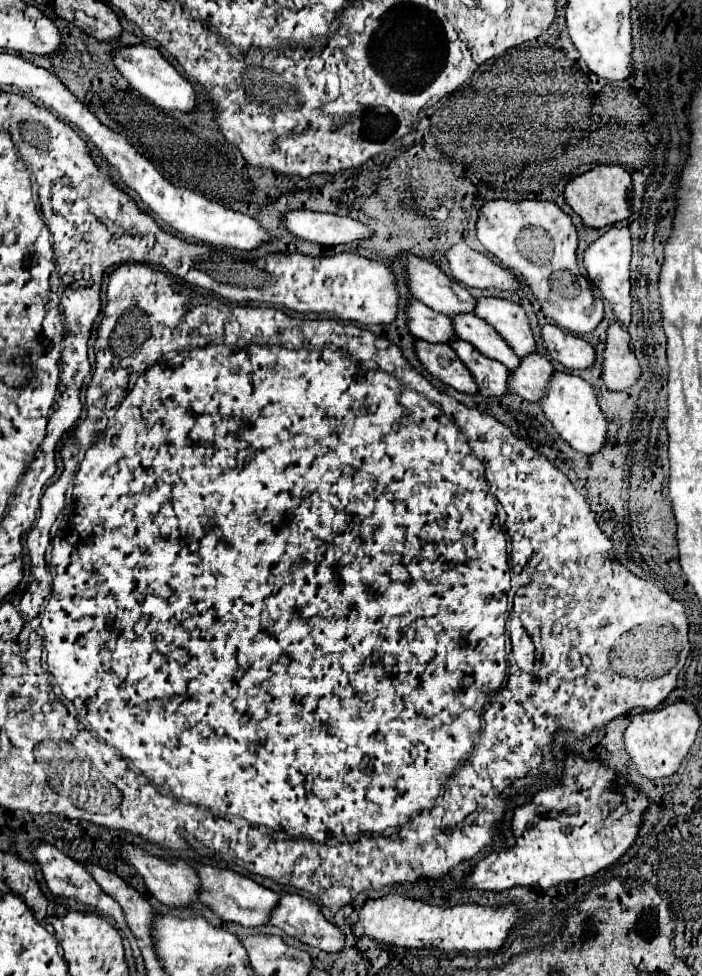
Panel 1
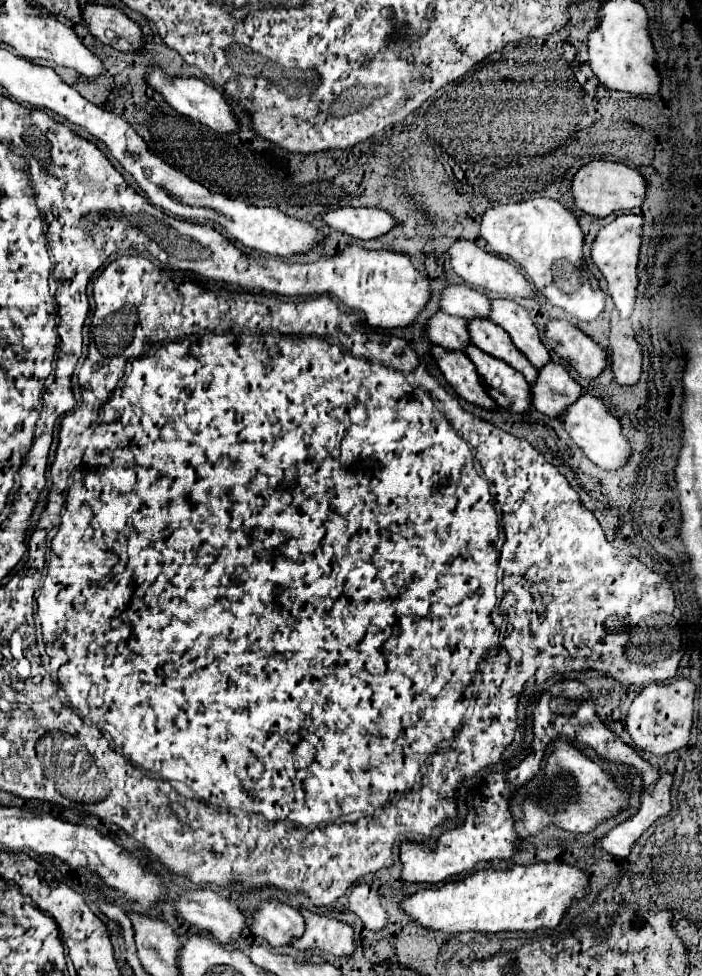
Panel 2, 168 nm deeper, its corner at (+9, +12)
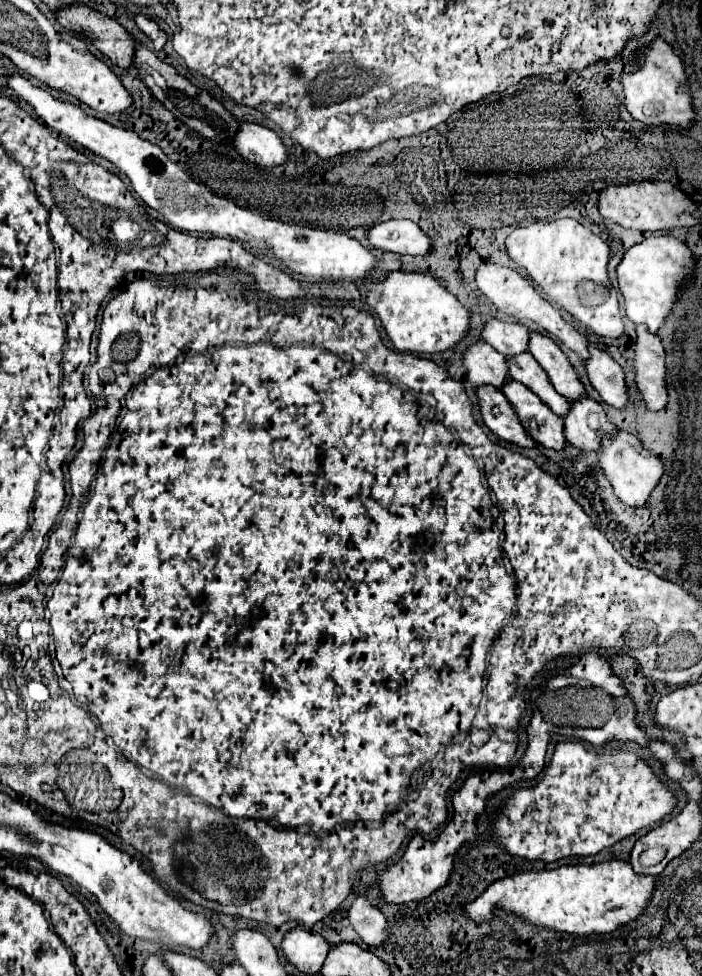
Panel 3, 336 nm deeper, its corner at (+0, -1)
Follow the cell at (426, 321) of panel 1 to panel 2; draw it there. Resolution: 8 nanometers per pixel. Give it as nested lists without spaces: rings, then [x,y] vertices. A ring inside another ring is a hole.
[[[437,311],[429,319],[425,333],[435,345],[441,345],[441,347],[451,349],[451,351],[453,349],[465,351],[465,347],[471,343],[469,333],[467,333],[467,321],[463,321],[461,317],[447,315],[443,311]]]

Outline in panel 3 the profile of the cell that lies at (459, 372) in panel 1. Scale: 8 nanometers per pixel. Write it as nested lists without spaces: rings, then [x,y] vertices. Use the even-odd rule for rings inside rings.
[[[480,386],[476,390],[476,396],[480,400],[480,412],[482,412],[484,424],[500,440],[506,440],[506,442],[512,442],[512,444],[524,446],[524,448],[536,446],[534,438],[524,430],[512,404],[500,390],[492,390],[490,386]]]

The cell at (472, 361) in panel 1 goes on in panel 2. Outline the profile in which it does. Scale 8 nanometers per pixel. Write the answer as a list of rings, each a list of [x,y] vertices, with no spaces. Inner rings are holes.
[[[469,345],[465,349],[465,355],[475,363],[485,391],[499,407],[509,407],[517,413],[525,413],[529,409],[529,383],[523,379],[521,373],[511,369],[507,363],[487,355],[475,345]]]

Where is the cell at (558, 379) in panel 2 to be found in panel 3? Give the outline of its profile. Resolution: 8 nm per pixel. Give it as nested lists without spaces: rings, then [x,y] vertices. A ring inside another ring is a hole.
[[[582,398],[580,402],[572,402],[568,418],[564,418],[566,440],[584,452],[598,452],[602,446],[600,432],[602,436],[618,434],[616,424],[608,420],[602,406],[592,398]]]

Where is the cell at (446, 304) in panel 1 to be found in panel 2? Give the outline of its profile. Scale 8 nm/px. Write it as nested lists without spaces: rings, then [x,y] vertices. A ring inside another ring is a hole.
[[[449,283],[443,287],[439,307],[445,313],[463,319],[489,319],[489,299],[483,293],[459,283]]]

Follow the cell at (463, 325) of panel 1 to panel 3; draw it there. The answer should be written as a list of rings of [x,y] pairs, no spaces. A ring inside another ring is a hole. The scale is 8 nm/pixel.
[[[520,354],[518,358],[508,358],[508,364],[510,364],[512,378],[516,382],[524,384],[526,388],[530,388],[554,414],[558,414],[562,418],[568,414],[570,402],[554,390],[552,382],[546,378],[546,372],[534,360],[534,356]]]

